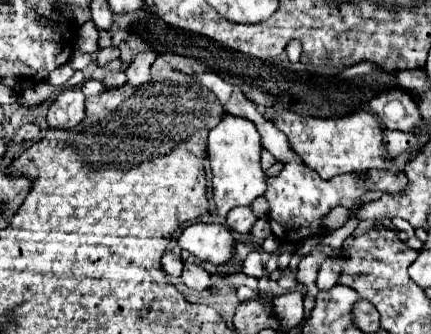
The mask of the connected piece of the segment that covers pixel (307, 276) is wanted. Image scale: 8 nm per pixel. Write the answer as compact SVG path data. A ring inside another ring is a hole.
M312 251L310 255L302 257L302 261L296 269L296 281L304 283L304 285L312 285L316 281L316 273L318 273L322 261L326 261L326 255L320 251Z

